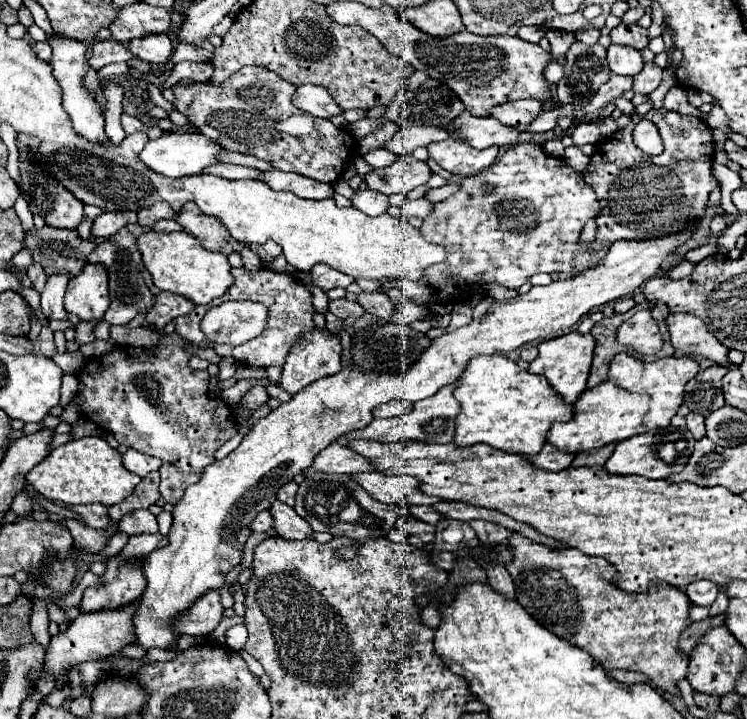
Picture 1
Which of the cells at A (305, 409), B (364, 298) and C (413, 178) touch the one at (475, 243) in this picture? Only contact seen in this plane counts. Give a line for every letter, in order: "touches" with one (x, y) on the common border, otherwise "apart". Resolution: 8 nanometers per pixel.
A: touches (584, 270)
B: apart
C: apart

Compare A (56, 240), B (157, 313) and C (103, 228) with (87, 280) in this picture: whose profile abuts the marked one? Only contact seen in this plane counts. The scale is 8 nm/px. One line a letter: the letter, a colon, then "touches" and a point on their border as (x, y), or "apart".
A: touches (79, 272)
B: apart
C: apart

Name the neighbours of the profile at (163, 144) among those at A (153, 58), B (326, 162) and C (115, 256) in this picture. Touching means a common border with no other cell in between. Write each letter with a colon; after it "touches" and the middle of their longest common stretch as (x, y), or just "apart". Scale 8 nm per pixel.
A: apart
B: touches (212, 140)
C: apart

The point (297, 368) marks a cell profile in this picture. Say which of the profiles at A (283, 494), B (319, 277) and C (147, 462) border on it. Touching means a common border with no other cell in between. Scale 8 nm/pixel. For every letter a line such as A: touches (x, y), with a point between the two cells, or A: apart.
A: apart
B: apart
C: apart

